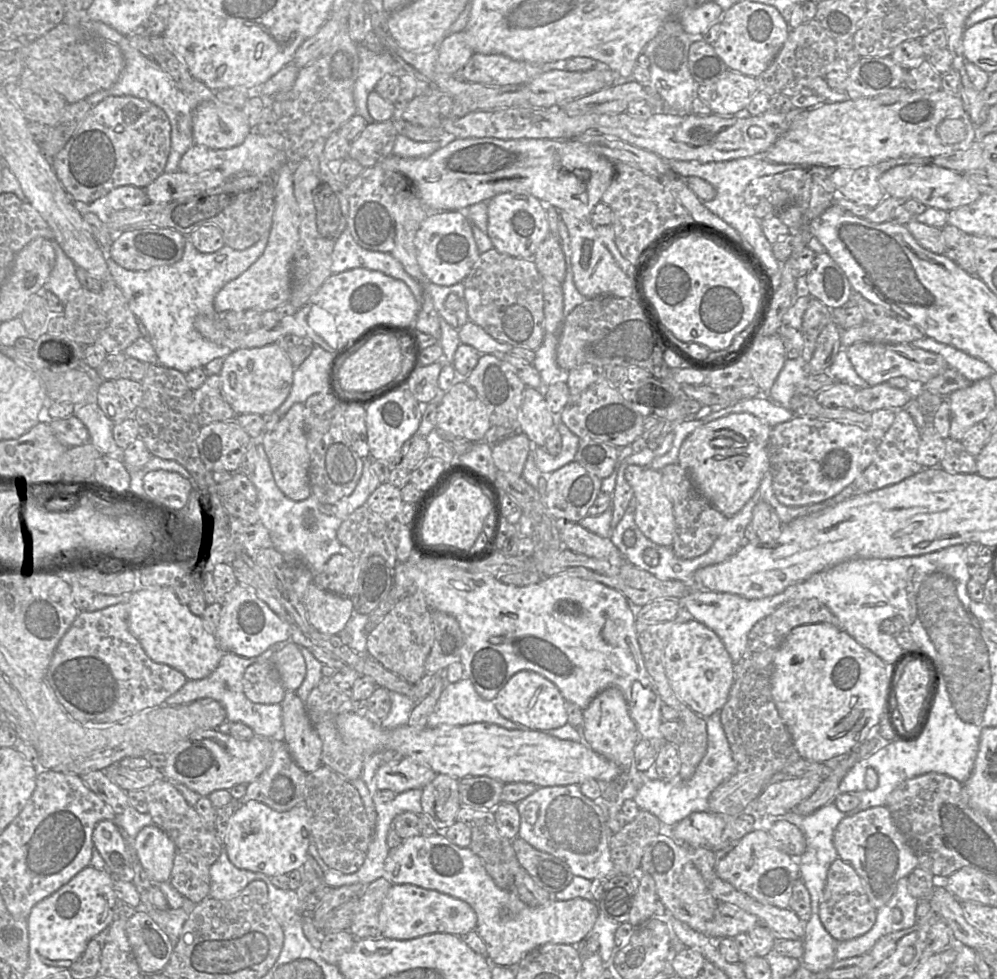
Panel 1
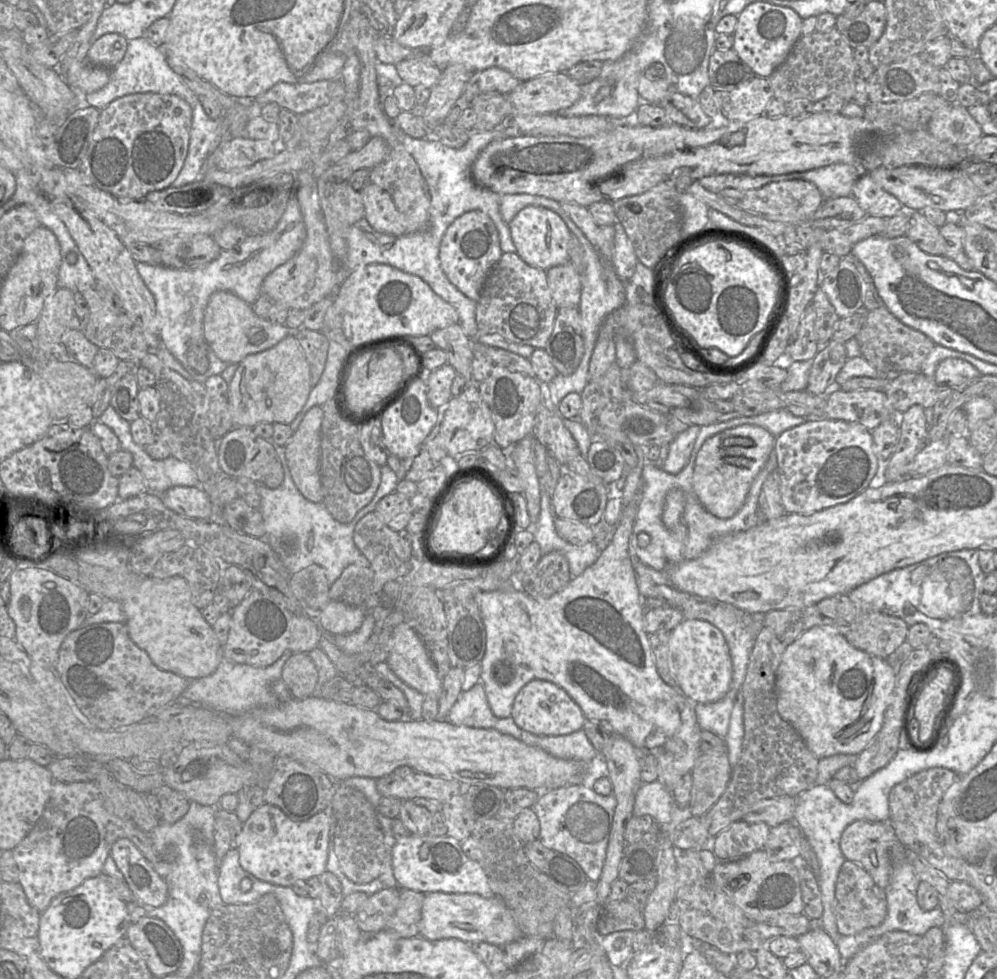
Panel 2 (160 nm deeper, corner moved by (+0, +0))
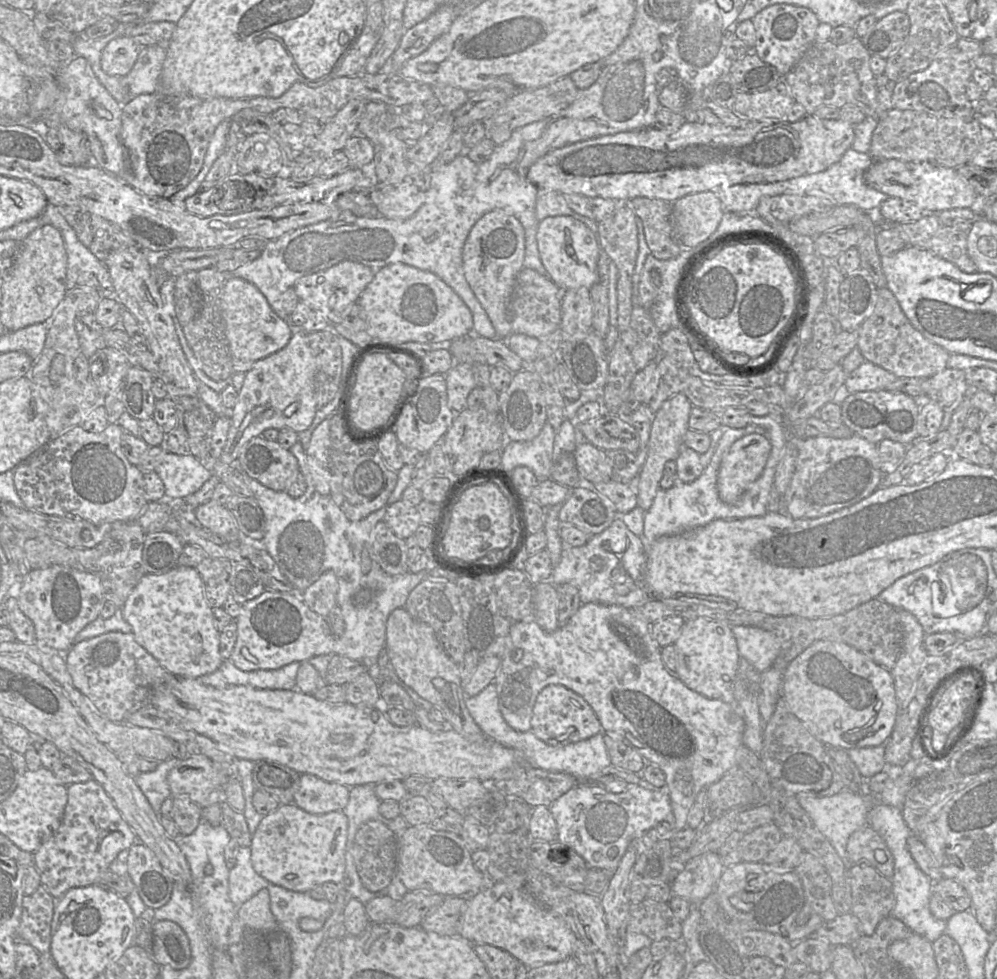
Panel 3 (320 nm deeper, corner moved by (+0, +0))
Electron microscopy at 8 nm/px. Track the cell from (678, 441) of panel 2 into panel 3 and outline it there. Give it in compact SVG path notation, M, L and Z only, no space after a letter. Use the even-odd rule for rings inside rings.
M720 426L718 429L710 433L711 445L705 453L699 453L685 445L682 445L679 455L675 459L677 466L678 480L690 483L696 480L708 466L713 454L716 451L719 440L721 439L725 427Z

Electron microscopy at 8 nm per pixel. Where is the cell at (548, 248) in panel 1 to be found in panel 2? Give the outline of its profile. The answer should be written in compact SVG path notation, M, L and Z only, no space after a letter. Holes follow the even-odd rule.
M569 262L546 270L548 285L557 308L578 308L581 300L581 277Z

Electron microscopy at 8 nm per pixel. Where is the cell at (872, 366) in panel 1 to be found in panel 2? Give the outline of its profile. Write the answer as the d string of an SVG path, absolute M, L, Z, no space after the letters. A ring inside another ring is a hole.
M946 358L938 364L934 380L939 387L957 387L980 376L971 363L959 358Z

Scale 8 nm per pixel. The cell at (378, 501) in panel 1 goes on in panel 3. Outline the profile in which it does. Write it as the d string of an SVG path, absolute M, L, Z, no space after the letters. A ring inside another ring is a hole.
M402 500L388 503L385 506L383 521L397 537L404 540L412 536L422 524L416 507L407 505Z

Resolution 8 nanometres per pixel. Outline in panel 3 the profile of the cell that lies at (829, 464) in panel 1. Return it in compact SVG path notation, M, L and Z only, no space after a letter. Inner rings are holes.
M856 434L844 439L825 436L805 438L790 485L783 495L784 512L794 519L814 519L825 516L870 496L880 487L881 477L877 444Z

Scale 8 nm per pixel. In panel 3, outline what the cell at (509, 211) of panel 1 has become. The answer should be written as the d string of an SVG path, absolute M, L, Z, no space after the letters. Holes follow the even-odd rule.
M570 216L546 217L538 222L536 241L539 256L548 277L560 289L581 287L590 289L599 282L597 262L600 255L600 245L598 234L596 235L582 222Z

